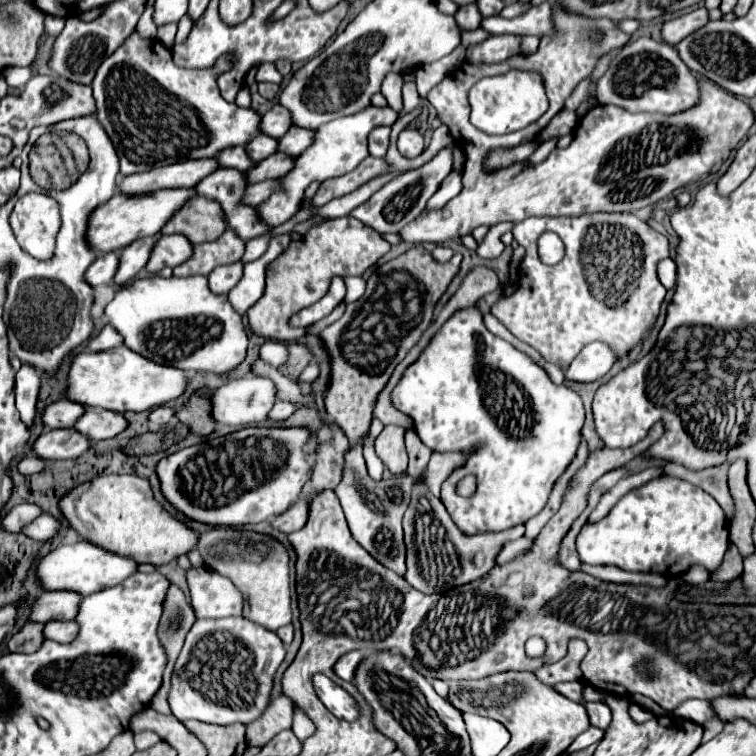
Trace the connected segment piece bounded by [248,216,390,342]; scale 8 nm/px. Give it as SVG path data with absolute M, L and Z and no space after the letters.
M352 216L332 218L312 228L302 242L290 242L290 246L268 266L266 270L266 292L248 310L250 328L270 340L298 340L305 336L306 329L292 328L290 316L298 310L318 302L334 276L362 276L372 264L378 262L390 244L382 240L378 232L364 226Z

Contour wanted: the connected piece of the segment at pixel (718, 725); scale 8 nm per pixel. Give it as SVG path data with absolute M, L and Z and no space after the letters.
M708 720L708 722L704 722L704 736L702 736L702 742L708 742L708 740L712 740L722 728L724 728L724 724L720 722L720 720Z

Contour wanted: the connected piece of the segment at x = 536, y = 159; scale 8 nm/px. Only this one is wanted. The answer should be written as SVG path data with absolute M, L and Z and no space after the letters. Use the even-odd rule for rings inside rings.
M551 138L550 140L541 144L538 149L530 156L528 159L529 163L532 165L536 165L544 161L550 152L556 148L556 143L558 138Z

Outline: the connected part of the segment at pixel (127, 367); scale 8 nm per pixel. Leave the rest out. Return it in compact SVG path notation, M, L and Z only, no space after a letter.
M116 346L104 352L80 352L72 356L64 398L88 408L102 408L124 414L162 406L178 398L184 388L186 376L178 368L150 362L148 358L140 358L140 354L126 350L126 346Z

